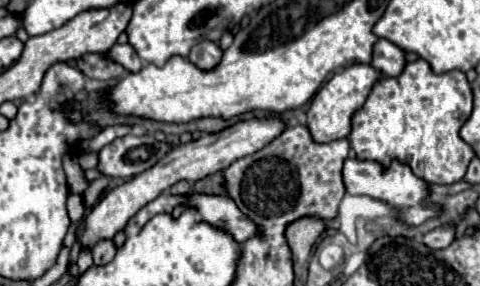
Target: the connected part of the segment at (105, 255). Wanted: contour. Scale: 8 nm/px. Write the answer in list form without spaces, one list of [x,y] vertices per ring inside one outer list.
[[[101,240],[101,242],[95,244],[93,250],[91,250],[95,264],[109,264],[109,260],[113,260],[115,252],[117,252],[117,248],[113,246],[111,240]]]

